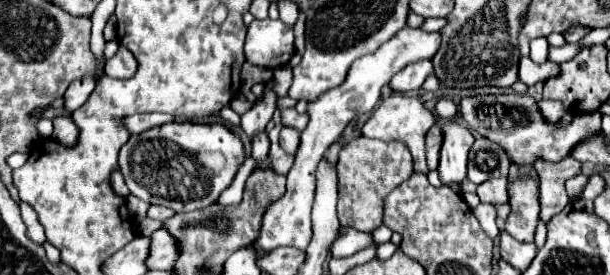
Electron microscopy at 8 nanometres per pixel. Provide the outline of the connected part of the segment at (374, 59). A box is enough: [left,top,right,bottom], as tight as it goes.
[253,27,441,251]

